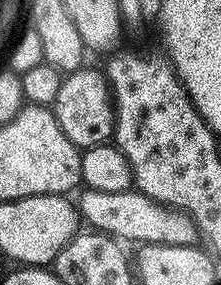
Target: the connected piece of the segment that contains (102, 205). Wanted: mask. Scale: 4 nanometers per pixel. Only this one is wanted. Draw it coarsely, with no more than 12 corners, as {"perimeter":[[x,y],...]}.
{"perimeter":[[135,187],[85,188],[83,224],[137,246],[197,244],[188,214]]}

